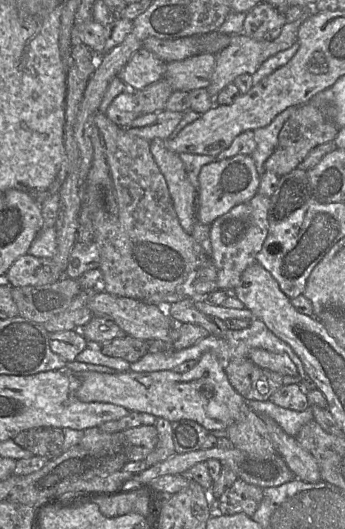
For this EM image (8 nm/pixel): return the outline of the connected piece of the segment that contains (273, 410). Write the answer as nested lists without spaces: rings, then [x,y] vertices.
[[[270,400],[247,401],[247,406],[260,416],[272,418],[285,433],[293,437],[296,437],[300,429],[314,417],[310,408],[299,412],[277,406]]]

